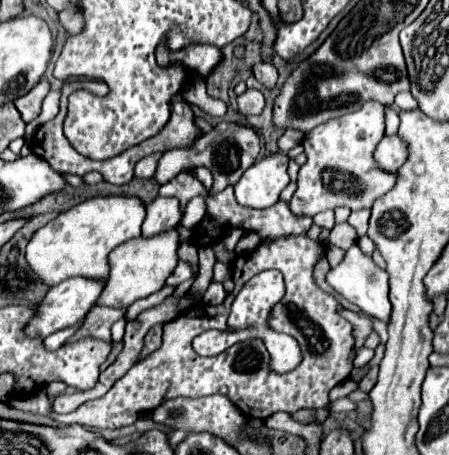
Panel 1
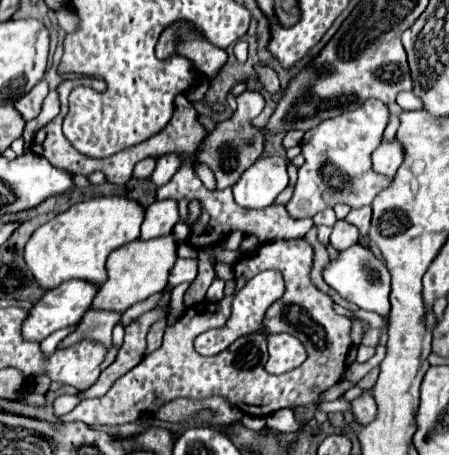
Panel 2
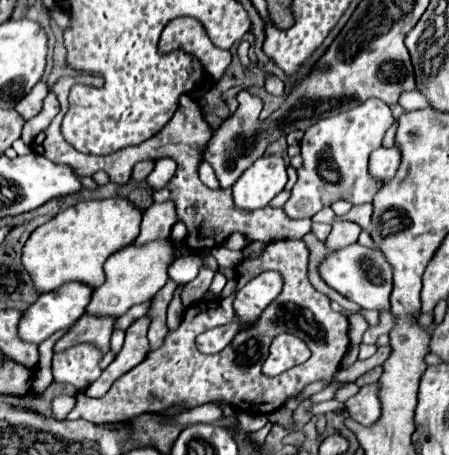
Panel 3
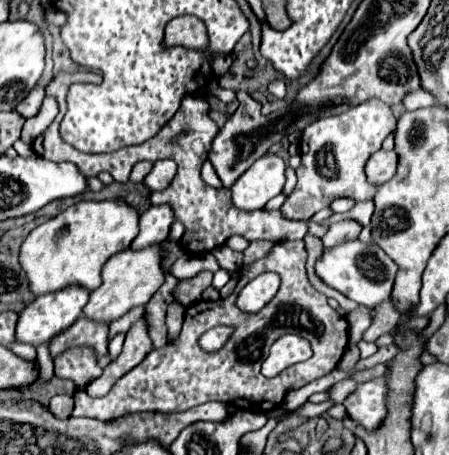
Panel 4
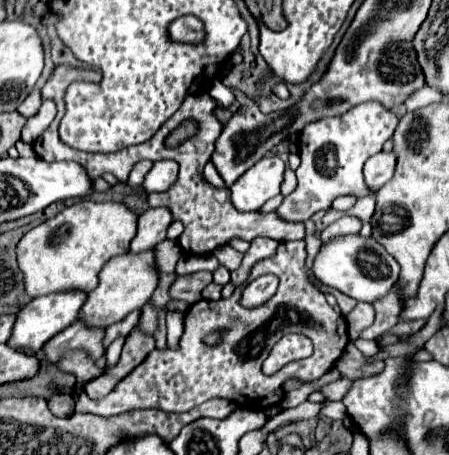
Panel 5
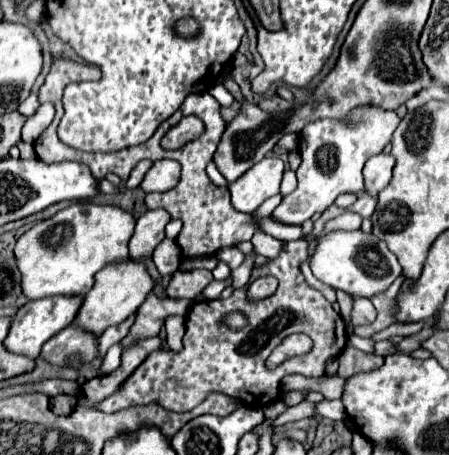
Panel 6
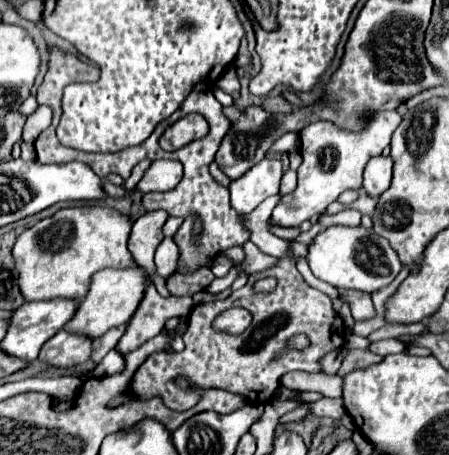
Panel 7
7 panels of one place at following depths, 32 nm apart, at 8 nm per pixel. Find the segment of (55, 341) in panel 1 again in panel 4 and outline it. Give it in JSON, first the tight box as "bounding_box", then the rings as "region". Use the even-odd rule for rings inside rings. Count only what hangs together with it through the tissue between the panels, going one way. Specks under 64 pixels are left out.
{"bounding_box":[37,341,54,381],"region":[[[50,341],[43,343],[37,348],[37,362],[39,364],[38,374],[40,374],[40,372],[42,372],[42,374],[46,374],[44,378],[39,378],[42,381],[50,381],[54,375],[53,360],[48,350],[49,343]]]}

